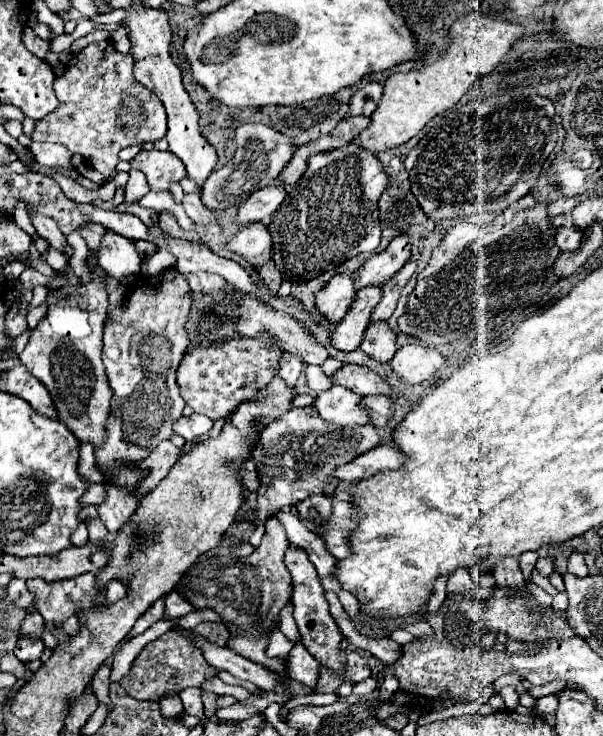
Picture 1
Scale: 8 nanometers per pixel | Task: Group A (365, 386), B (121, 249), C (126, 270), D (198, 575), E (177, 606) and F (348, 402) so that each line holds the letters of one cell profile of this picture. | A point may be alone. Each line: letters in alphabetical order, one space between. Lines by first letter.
A
B C
D
E
F

